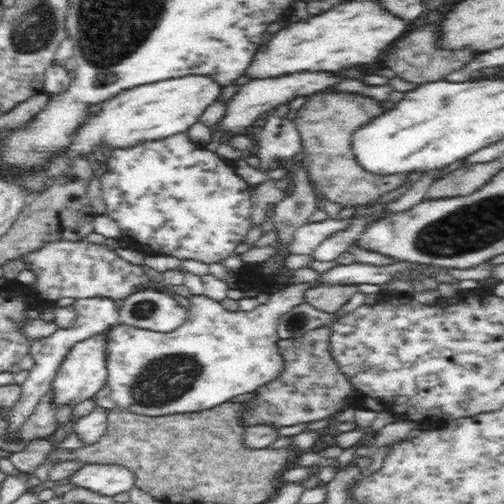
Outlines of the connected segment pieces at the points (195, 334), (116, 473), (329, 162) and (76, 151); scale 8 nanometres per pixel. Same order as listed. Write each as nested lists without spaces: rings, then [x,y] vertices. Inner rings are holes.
[[[307,284],[288,285],[276,290],[275,293],[262,299],[260,304],[252,311],[226,310],[226,306],[222,306],[222,302],[214,301],[205,295],[192,295],[191,307],[189,308],[189,318],[182,326],[178,326],[176,330],[169,333],[159,333],[146,329],[139,329],[130,325],[118,324],[109,332],[109,357],[107,358],[108,378],[105,387],[93,396],[95,404],[98,407],[113,409],[114,407],[122,407],[135,412],[139,415],[147,417],[161,417],[166,415],[177,415],[184,413],[197,413],[203,410],[213,409],[215,406],[222,405],[234,396],[240,394],[248,394],[249,392],[256,392],[261,386],[268,385],[276,382],[279,376],[285,369],[284,359],[282,358],[281,351],[278,348],[279,338],[277,333],[277,324],[280,322],[280,316],[290,312],[294,306],[304,303],[303,292],[306,290]]]
[[[88,463],[68,478],[76,487],[89,488],[98,494],[110,497],[114,497],[114,494],[127,493],[129,490],[137,488],[133,471],[120,465]]]
[[[320,92],[306,98],[306,104],[293,112],[290,117],[302,139],[302,161],[300,166],[306,170],[309,182],[314,182],[314,190],[330,202],[344,208],[376,202],[376,198],[400,188],[411,173],[396,175],[373,174],[360,163],[353,153],[353,134],[364,125],[371,123],[388,109],[382,102],[348,92]]]
[[[192,74],[126,90],[118,98],[102,103],[100,110],[91,114],[91,117],[77,130],[69,151],[66,151],[64,156],[56,158],[48,171],[26,175],[21,184],[33,190],[43,191],[49,180],[56,179],[69,170],[70,162],[75,157],[91,157],[102,147],[130,148],[146,140],[160,140],[184,133],[192,124],[198,122],[198,116],[202,116],[202,112],[208,106],[220,100],[224,87],[214,78]]]

